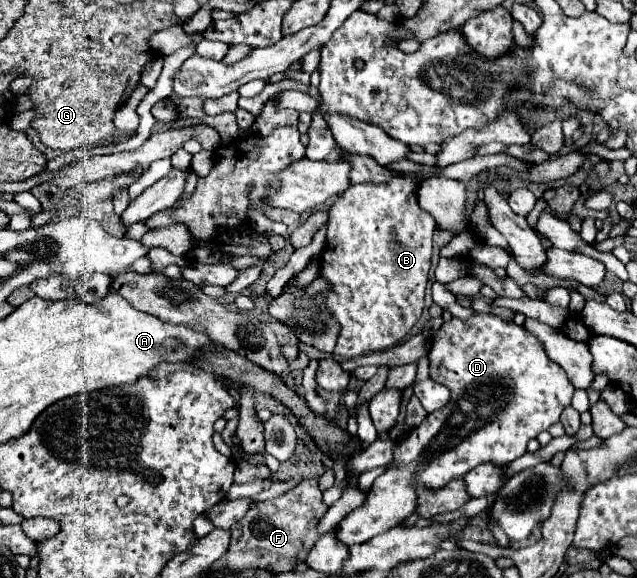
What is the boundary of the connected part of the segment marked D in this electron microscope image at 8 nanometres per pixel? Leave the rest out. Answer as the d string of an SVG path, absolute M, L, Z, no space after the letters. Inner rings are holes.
M481 313L479 317L471 319L453 317L451 321L443 323L439 333L433 337L429 361L431 379L451 389L451 403L435 413L429 413L427 419L419 427L411 429L403 441L395 441L395 457L391 465L387 465L385 473L375 479L365 503L339 523L339 539L345 545L365 543L411 517L419 505L417 487L423 487L425 491L439 491L453 479L465 477L481 463L507 465L525 455L529 439L535 439L541 431L547 431L559 421L561 411L571 405L575 391L563 373L563 367L549 361L543 345L531 333L527 333L525 327L507 323L491 313Z

